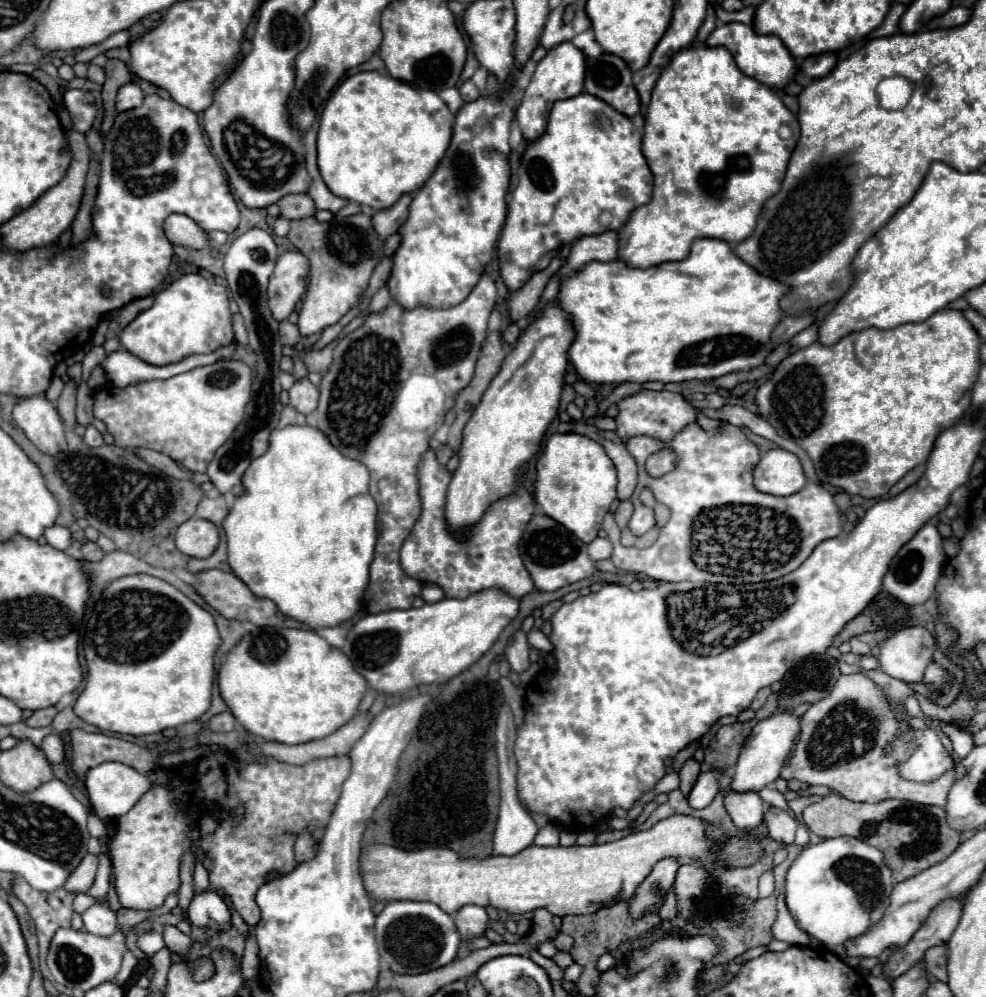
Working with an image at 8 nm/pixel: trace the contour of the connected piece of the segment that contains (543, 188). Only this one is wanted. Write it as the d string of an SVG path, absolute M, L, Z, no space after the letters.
M579 93L553 105L545 133L527 145L517 175L519 185L513 191L497 243L501 275L511 291L519 289L533 273L543 271L561 245L585 235L619 231L627 223L631 211L651 199L651 171L641 153L641 131L629 117L623 117L619 111L611 109L611 105L589 93Z

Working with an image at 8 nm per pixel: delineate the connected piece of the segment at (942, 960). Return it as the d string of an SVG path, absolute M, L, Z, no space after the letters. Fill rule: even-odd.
M943 945L931 947L925 953L925 961L927 961L927 971L933 977L937 977L939 981L947 981L947 949Z

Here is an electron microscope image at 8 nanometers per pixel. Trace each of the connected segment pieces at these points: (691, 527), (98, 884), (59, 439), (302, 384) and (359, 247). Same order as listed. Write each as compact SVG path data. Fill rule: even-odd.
M689 423L683 431L679 431L671 441L663 443L655 437L637 435L627 441L629 453L635 457L639 467L639 483L635 493L631 495L631 503L635 505L633 517L629 521L629 529L633 535L641 537L655 527L655 513L651 507L645 507L639 501L639 493L649 487L657 499L669 507L671 515L665 527L659 529L659 535L653 545L649 547L625 547L621 545L621 531L611 513L603 519L603 529L607 531L609 541L613 543L611 561L617 569L627 573L643 573L655 581L707 581L707 583L757 583L757 581L773 581L791 571L795 571L811 551L825 539L837 537L841 533L841 519L839 509L833 501L833 495L825 491L817 483L807 483L801 491L789 497L775 497L755 489L753 485L753 471L761 459L759 447L747 439L741 427L725 423L713 431L701 429L697 423ZM661 449L671 449L677 457L677 465L673 471L665 473L663 477L649 477L645 471L645 461L649 455L659 453Z
M101 853L99 855L99 871L97 871L97 877L95 877L95 881L87 894L101 902L106 901L109 887L111 887L109 877L111 877L111 861L109 861L109 857L105 853Z
M45 397L19 399L13 409L13 419L41 453L59 455L67 451L63 421L55 405Z
M299 379L295 381L295 385L289 389L289 403L301 411L303 415L309 415L311 411L317 409L317 401L319 401L319 389L307 379Z
M357 213L351 217L333 217L329 223L319 223L313 217L291 221L287 239L301 249L311 261L311 277L307 295L299 313L299 331L303 337L321 333L325 327L335 325L363 295L369 277L381 261L385 239L373 227L371 215Z

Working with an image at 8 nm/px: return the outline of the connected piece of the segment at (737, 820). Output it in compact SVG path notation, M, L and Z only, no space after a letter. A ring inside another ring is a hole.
M727 787L723 789L723 805L739 831L753 831L763 821L765 803L757 791L739 793Z

